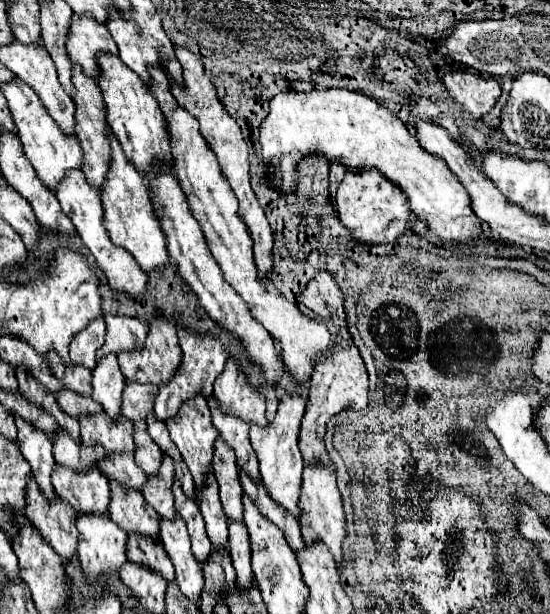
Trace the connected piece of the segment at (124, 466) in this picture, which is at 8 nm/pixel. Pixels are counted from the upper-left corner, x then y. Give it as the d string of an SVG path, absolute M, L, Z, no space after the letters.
M119 451L119 455L107 455L107 459L103 459L103 463L99 463L99 469L105 477L115 479L115 481L123 483L125 487L141 489L141 485L147 481L147 475L135 463L133 455L135 455L133 451L131 451L131 455L123 455L123 451Z

